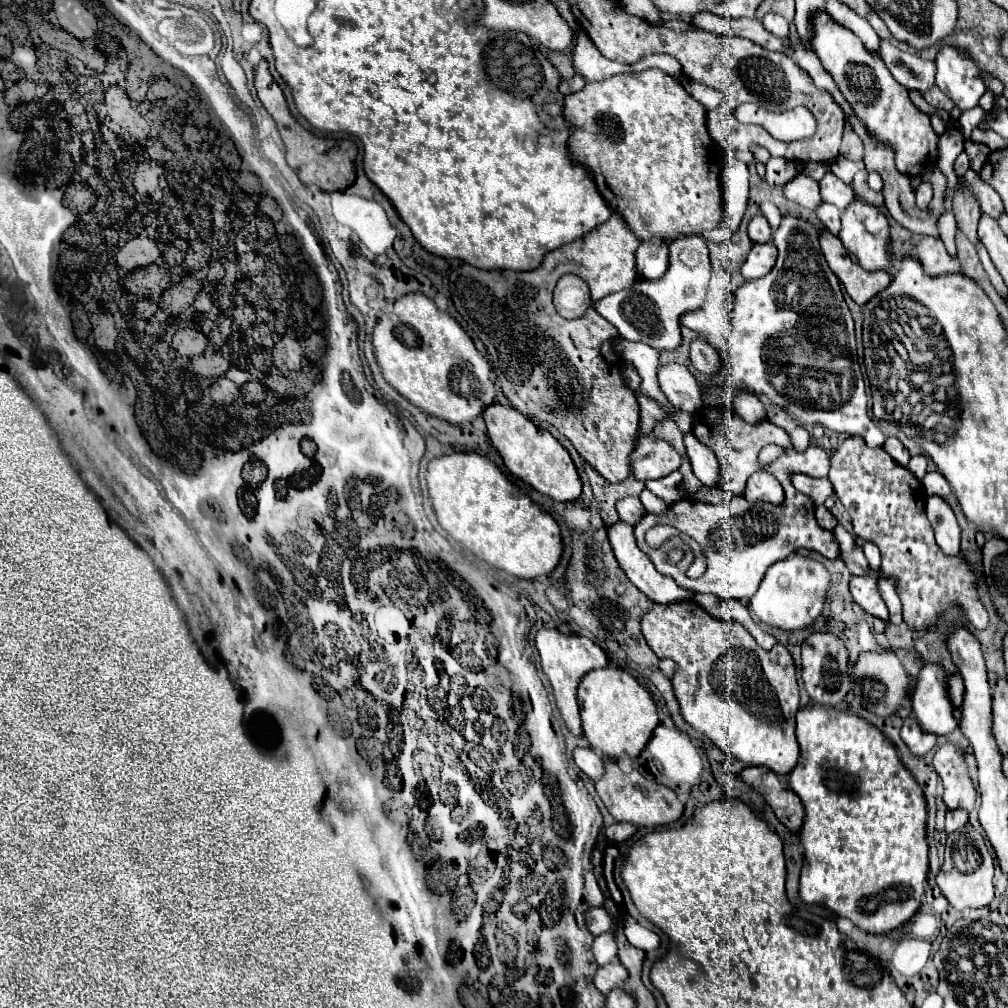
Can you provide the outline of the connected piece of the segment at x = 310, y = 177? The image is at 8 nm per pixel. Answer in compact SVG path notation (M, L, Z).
M266 60L260 62L260 66L256 68L256 90L258 90L258 98L262 102L262 106L268 110L268 114L276 120L278 124L278 132L282 136L282 142L286 146L286 162L288 166L298 174L298 178L310 186L318 186L324 192L334 192L334 190L346 190L356 174L354 174L354 164L352 160L356 160L356 146L350 140L334 140L334 138L318 138L314 134L310 134L308 130L304 130L290 114L284 94L280 90L280 86L274 82L272 74L268 72L268 64Z

